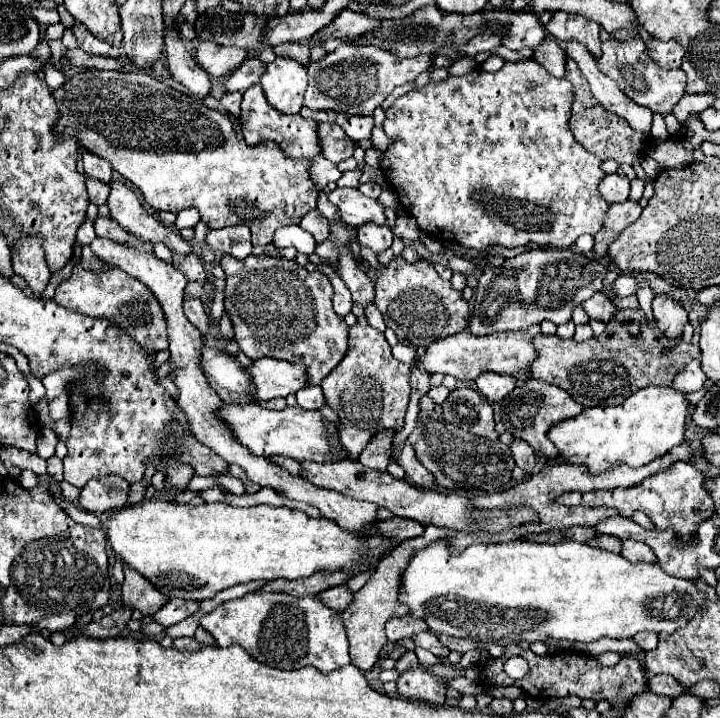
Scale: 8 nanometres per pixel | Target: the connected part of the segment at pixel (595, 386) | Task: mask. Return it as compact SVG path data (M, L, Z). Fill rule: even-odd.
M618 309L616 319L606 325L604 333L588 341L536 335L532 343L538 357L530 367L532 377L562 387L582 407L610 407L648 385L670 385L680 369L692 361L694 345L682 337L670 339L662 335L662 331L648 325L644 313L638 309Z

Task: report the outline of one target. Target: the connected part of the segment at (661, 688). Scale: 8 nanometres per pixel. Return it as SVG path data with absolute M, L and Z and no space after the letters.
M652 675L650 677L650 691L662 693L666 697L670 695L670 699L674 699L684 693L684 687L676 679L670 679L670 675Z

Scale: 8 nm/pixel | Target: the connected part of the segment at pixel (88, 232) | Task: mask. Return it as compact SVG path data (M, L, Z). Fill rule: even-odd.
M86 219L86 221L80 225L80 229L78 229L78 243L80 243L80 245L88 245L94 237L96 237L96 233L94 233L92 221Z

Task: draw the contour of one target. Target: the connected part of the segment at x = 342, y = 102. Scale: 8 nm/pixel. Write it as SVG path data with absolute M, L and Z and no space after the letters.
M342 43L336 51L328 53L324 59L312 61L308 71L308 89L304 105L308 109L332 109L348 115L372 115L374 109L394 91L394 87L414 81L422 71L432 67L430 55L418 57L398 57L392 51L374 45L348 45Z

